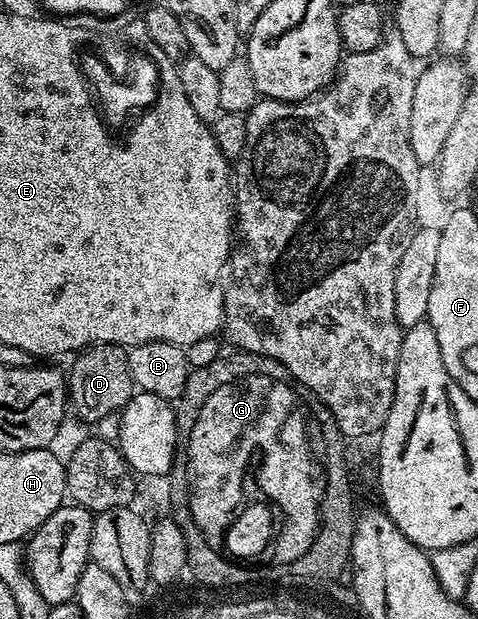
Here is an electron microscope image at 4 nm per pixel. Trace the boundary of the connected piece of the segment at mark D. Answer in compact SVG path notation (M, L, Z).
M102 344L89 346L71 359L70 370L70 406L84 422L100 422L123 410L125 404L132 399L134 387L130 376L128 352L123 346Z

